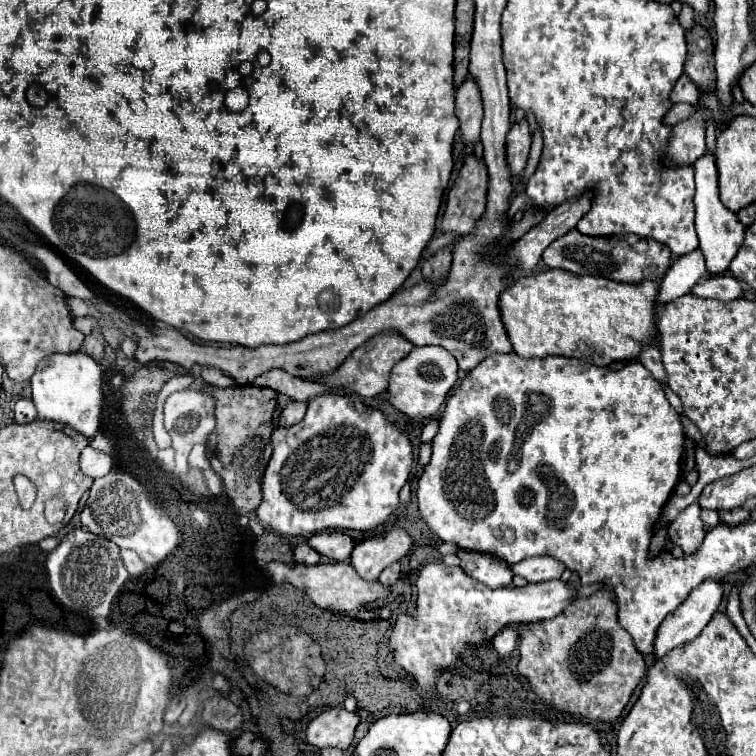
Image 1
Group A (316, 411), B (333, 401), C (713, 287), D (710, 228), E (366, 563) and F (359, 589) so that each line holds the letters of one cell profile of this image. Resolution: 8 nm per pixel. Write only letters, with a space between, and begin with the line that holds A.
A B
C
D
E
F

